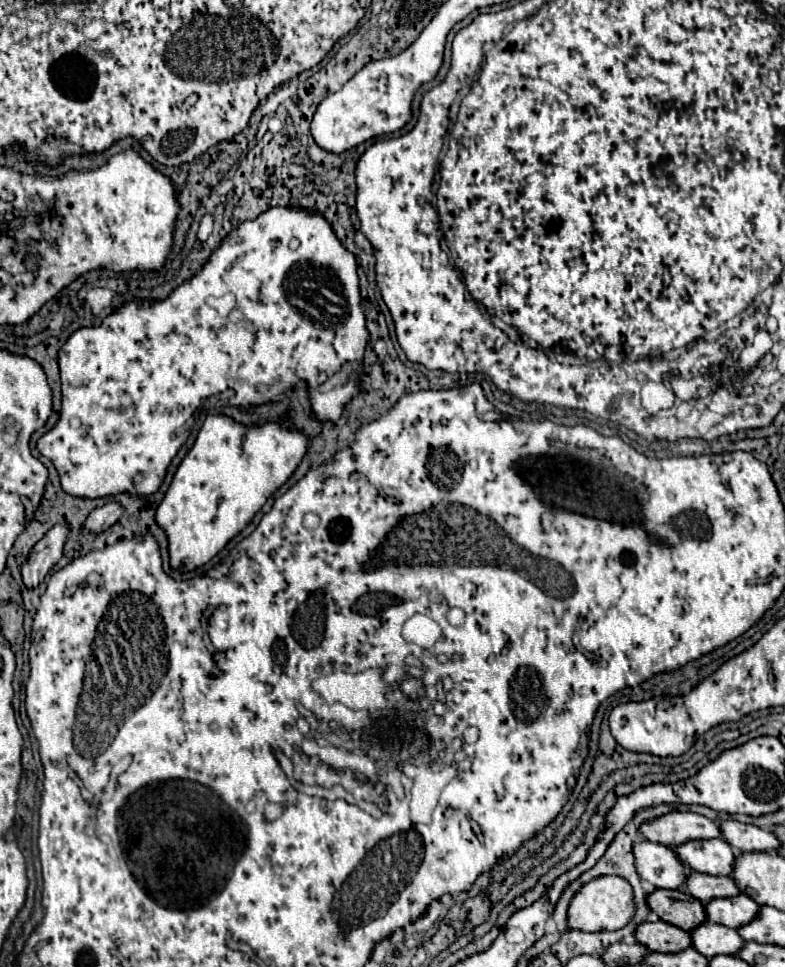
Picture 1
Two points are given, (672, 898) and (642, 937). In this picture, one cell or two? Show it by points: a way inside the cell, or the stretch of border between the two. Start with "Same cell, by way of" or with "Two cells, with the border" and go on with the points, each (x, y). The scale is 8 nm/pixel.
Two cells, with the border (660, 920), (666, 921), (666, 923), (671, 923), (672, 925), (676, 925), (676, 927), (680, 927), (680, 929), (684, 929), (684, 931), (690, 932)

